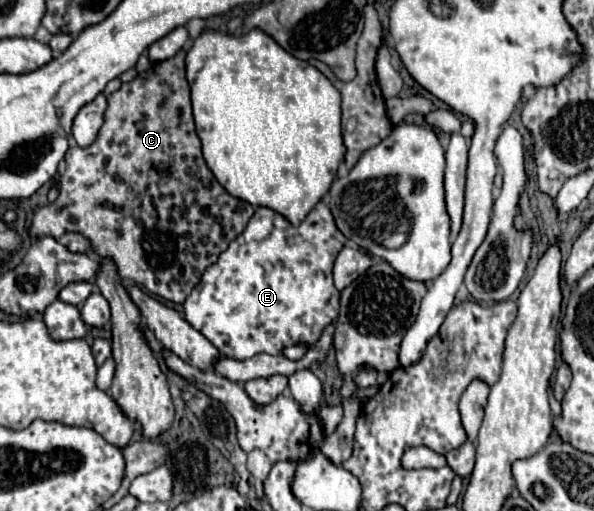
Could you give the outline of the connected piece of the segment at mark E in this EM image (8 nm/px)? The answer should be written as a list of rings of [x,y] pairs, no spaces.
[[[318,202],[300,226],[292,226],[284,216],[270,208],[256,208],[254,216],[246,224],[244,232],[230,242],[230,246],[218,256],[218,262],[212,264],[196,288],[184,302],[186,320],[202,332],[224,356],[234,360],[246,360],[254,354],[280,354],[286,346],[314,344],[322,328],[336,320],[340,292],[332,282],[332,264],[338,252],[344,248],[344,234],[336,228],[330,208],[324,202]]]

